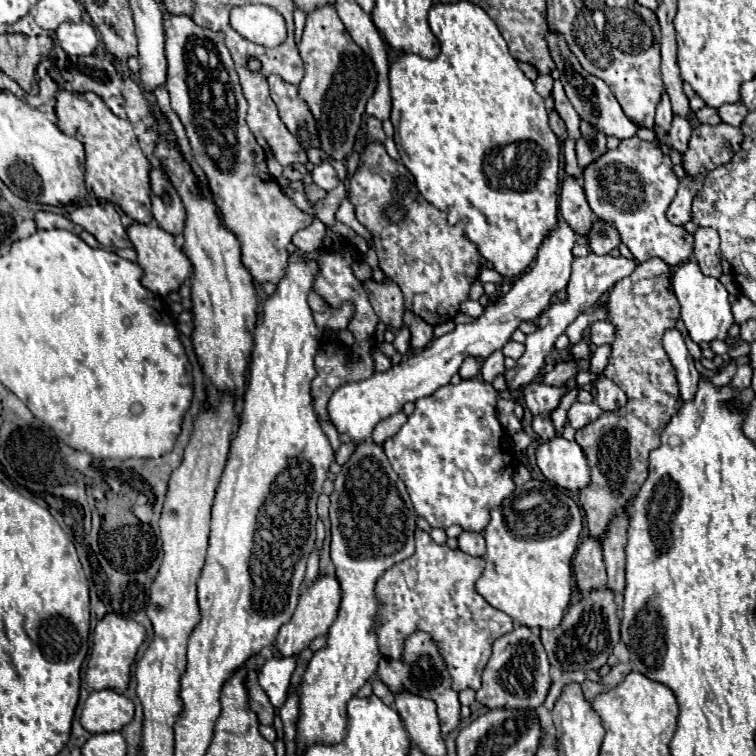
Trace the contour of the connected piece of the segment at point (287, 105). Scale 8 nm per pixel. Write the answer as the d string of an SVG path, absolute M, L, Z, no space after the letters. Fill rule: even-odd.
M270 75L270 93L274 103L278 105L280 119L284 125L300 139L302 147L318 147L318 135L316 135L316 125L310 115L310 109L304 101L298 99L298 87L286 83L282 77Z

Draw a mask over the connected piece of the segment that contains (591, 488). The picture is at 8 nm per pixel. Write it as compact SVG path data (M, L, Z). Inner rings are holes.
M660 259L640 263L630 277L620 279L610 289L604 307L608 311L606 319L616 325L616 341L610 345L612 353L604 375L624 389L628 403L626 409L602 411L596 421L576 431L576 443L588 457L592 473L590 485L580 491L578 499L586 513L588 531L592 537L600 537L600 541L604 541L608 521L632 505L640 485L648 477L648 455L660 445L660 431L680 409L676 371L662 347L664 331L672 329L680 317L680 303L670 287L670 267ZM640 279L652 279L654 289L648 295L632 297L630 287Z

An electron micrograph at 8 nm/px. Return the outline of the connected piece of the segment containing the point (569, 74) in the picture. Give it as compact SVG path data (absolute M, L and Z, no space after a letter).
M550 31L548 33L548 47L550 47L552 59L554 59L560 75L562 75L560 81L564 85L564 91L566 91L570 103L574 105L576 113L580 115L580 119L592 121L592 125L596 125L596 129L600 129L600 133L604 133L604 135L612 135L612 137L618 137L618 139L634 137L636 131L638 131L638 125L632 123L624 115L620 103L616 101L616 97L608 89L608 85L604 85L604 81L600 81L598 77L594 77L594 75L590 75L588 71L582 69L582 65L578 63L578 59L574 57L574 53L566 47L566 43L564 43L564 39L560 35L556 35L556 33Z

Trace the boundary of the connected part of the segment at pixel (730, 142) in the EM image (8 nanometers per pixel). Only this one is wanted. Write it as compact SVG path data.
M726 123L714 127L698 125L692 131L686 153L682 153L682 167L686 173L700 173L700 177L706 177L708 171L726 165L740 145L742 133L738 127Z

